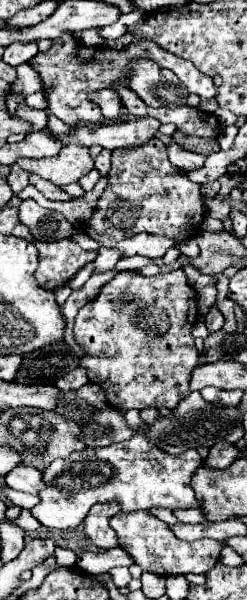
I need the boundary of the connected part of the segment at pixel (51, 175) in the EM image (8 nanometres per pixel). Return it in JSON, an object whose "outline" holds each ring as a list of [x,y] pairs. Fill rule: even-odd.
{"outline":[[[70,144],[64,146],[54,158],[18,160],[16,164],[32,174],[54,182],[56,186],[64,186],[70,182],[78,182],[82,176],[86,176],[94,168],[94,158],[90,156],[86,146]]]}

